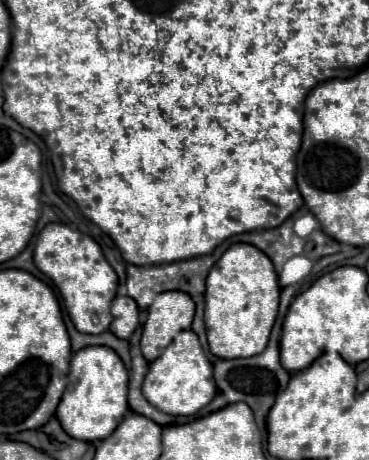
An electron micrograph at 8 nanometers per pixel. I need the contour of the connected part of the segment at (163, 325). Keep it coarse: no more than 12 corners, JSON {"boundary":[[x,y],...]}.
{"boundary":[[182,291],[158,295],[146,311],[140,347],[154,361],[190,329],[194,301]]}

